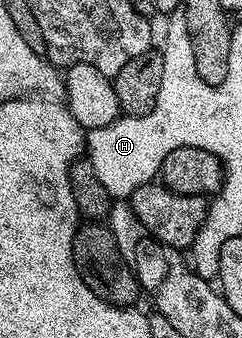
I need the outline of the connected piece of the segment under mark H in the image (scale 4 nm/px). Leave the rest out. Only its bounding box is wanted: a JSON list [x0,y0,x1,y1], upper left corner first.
[86,110,175,199]

